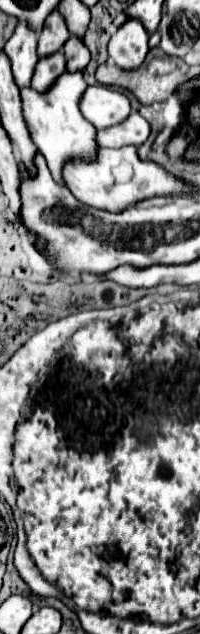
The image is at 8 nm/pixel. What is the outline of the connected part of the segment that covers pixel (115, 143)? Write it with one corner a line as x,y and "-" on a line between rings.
132,112
120,124
96,130
98,146
120,148
120,146
140,146
150,136
150,124
136,112

